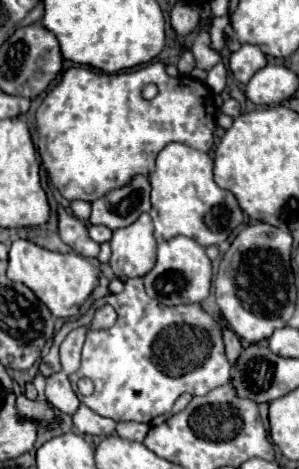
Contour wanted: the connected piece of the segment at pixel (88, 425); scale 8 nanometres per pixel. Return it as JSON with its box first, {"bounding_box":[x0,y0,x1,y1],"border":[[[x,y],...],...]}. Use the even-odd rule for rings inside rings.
{"bounding_box":[72,404,116,436],"border":[[[80,404],[80,408],[72,414],[72,422],[78,428],[78,432],[92,434],[92,436],[110,436],[114,434],[114,428],[116,428],[114,420],[98,416],[84,404]]]}

